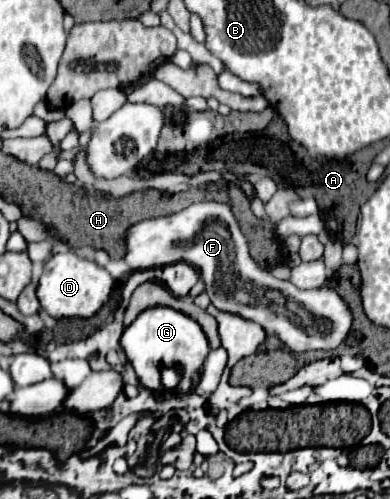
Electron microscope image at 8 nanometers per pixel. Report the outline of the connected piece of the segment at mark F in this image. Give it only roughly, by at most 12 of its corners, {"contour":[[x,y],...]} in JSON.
{"contour":[[228,204],[128,230],[132,270],[204,272],[218,310],[292,352],[332,350],[352,314],[258,266]]}

